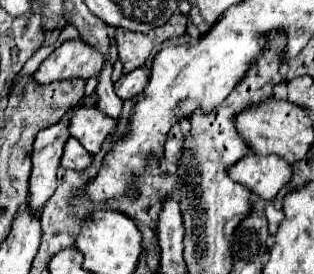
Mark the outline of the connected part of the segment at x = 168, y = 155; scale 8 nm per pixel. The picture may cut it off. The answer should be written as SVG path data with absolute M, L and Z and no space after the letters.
M174 124L174 128L170 128L170 132L168 132L168 140L166 140L166 144L164 144L164 158L176 164L178 158L180 158L182 142L184 142L184 134L180 132L180 126Z

